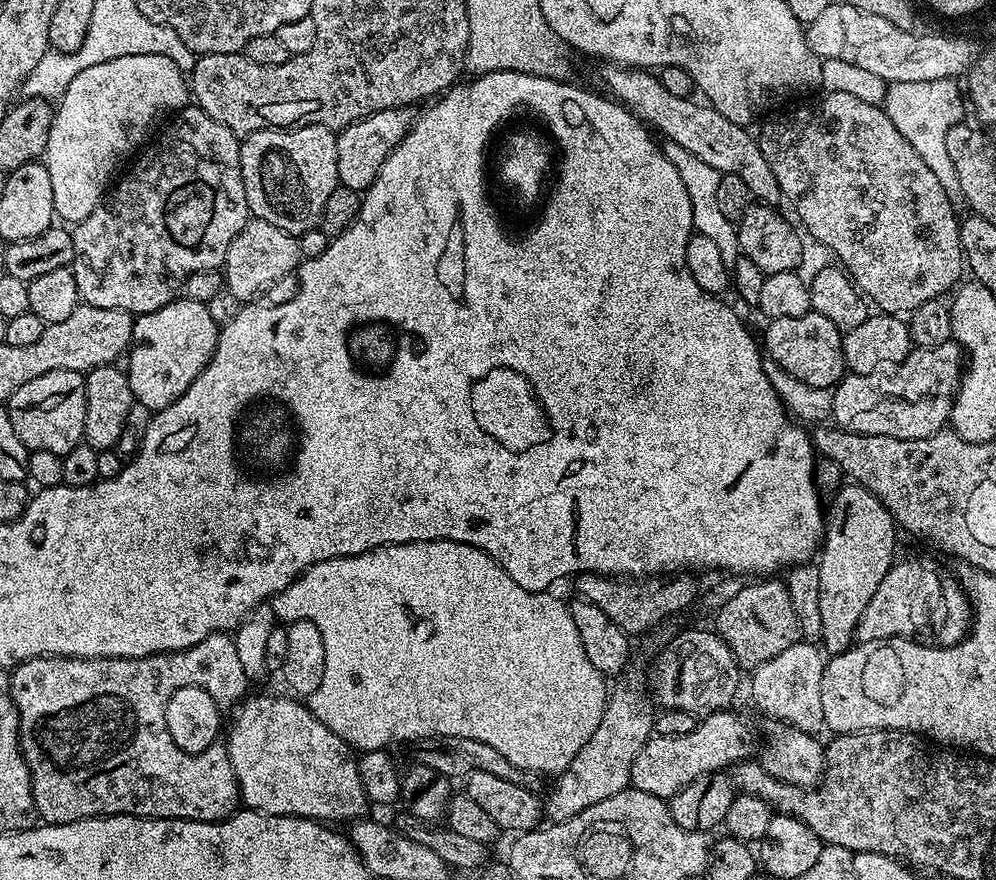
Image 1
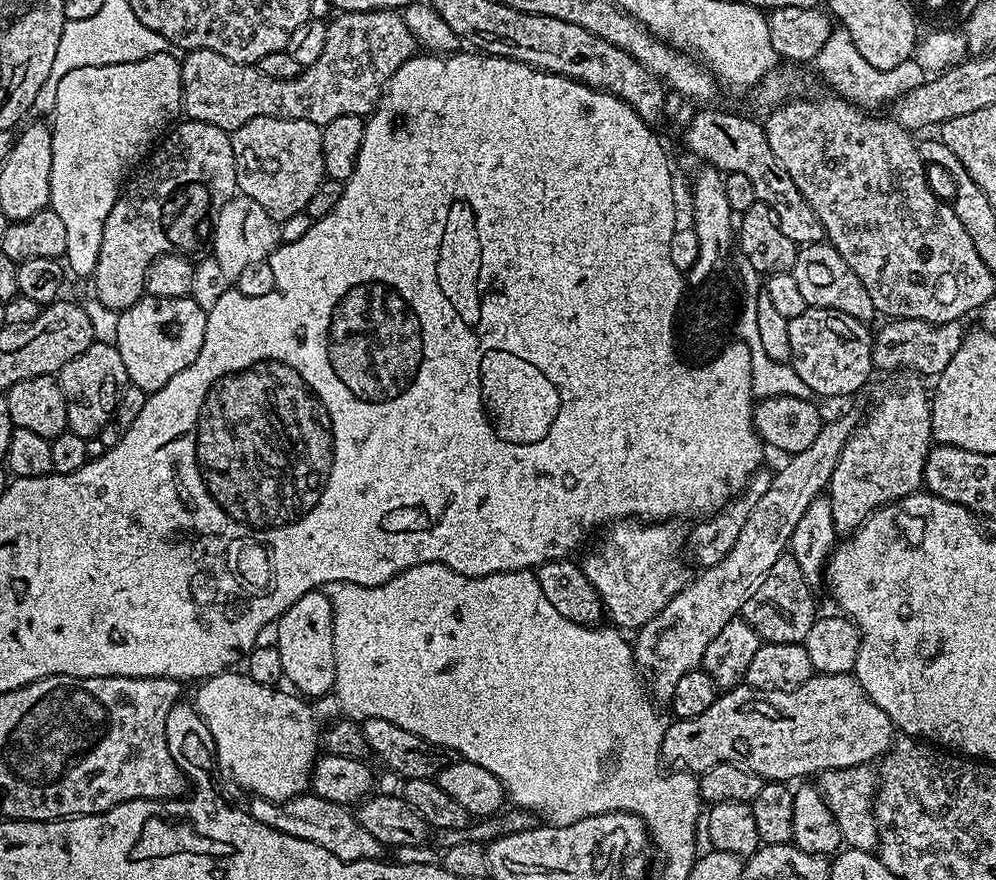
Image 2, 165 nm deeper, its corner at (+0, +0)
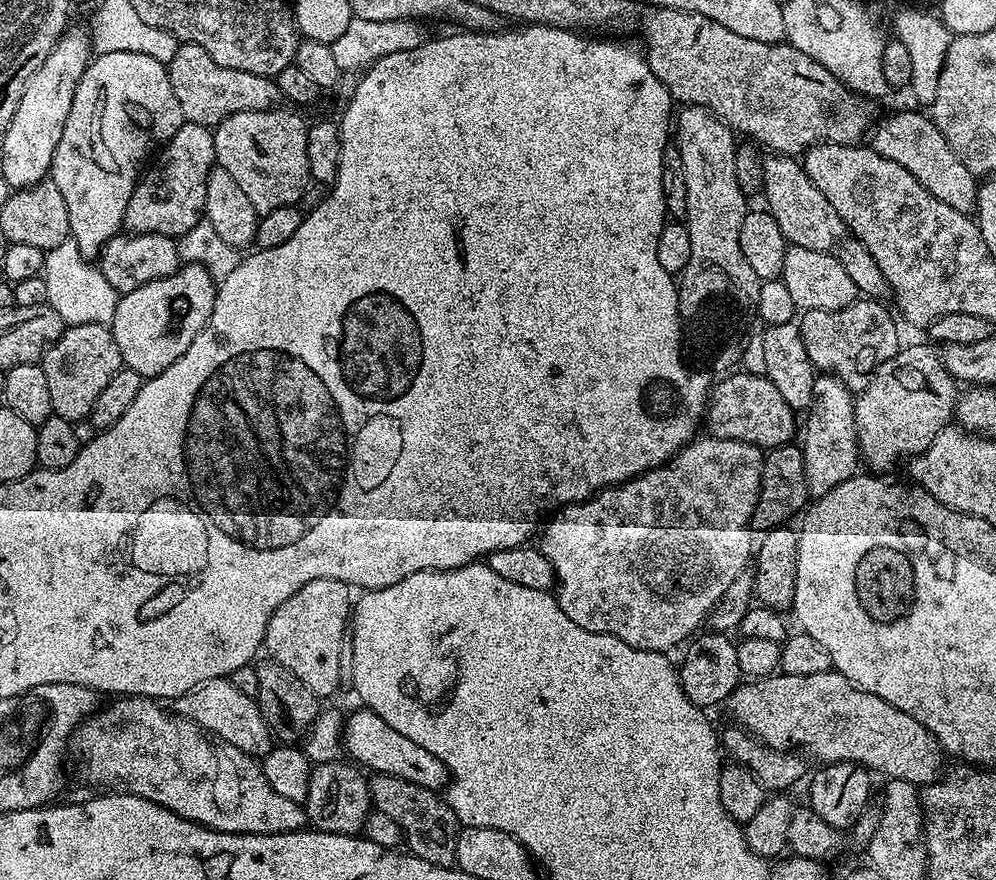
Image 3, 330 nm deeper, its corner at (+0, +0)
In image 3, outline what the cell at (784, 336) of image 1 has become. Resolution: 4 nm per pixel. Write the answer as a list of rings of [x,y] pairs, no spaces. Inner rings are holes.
[[[858,298],[850,306],[842,310],[807,310],[799,317],[802,342],[806,342],[806,354],[810,354],[810,362],[821,373],[831,374],[846,385],[853,394],[858,394],[872,381],[872,376],[894,354],[900,351],[902,341],[892,316],[883,308],[876,298]]]

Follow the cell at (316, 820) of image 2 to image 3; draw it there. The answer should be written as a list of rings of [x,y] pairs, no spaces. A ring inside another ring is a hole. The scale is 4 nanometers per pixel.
[[[125,696],[111,702],[105,712],[93,712],[70,741],[81,778],[96,790],[130,792],[219,832],[269,836],[298,832],[308,824],[304,805],[282,798],[266,782],[263,767],[238,746],[175,711],[167,712],[167,707],[149,697]]]

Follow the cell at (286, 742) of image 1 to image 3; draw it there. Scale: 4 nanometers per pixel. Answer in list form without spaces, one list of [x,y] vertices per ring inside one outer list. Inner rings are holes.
[[[220,677],[207,680],[194,691],[177,697],[174,702],[177,715],[192,720],[200,728],[215,733],[231,745],[238,746],[243,752],[251,756],[264,756],[271,751],[271,728],[260,712],[260,706],[253,697],[244,694],[232,684],[231,679]]]

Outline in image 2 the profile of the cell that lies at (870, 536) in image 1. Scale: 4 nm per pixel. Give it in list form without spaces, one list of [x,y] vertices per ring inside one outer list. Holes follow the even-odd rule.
[[[900,374],[895,377],[896,385],[884,392],[876,400],[876,405],[868,412],[864,425],[857,427],[852,437],[844,443],[842,454],[832,471],[832,481],[828,483],[826,495],[834,510],[837,533],[851,534],[860,528],[873,512],[900,500],[904,496],[921,491],[924,482],[924,467],[928,452],[934,447],[931,432],[932,401],[930,392],[924,389],[921,377],[916,374]]]

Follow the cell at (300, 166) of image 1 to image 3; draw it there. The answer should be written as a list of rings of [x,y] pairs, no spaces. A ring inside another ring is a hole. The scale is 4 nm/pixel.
[[[277,106],[230,114],[230,118],[215,125],[212,133],[216,164],[238,182],[258,214],[299,205],[312,180],[310,162],[306,162],[308,124],[296,112],[299,111]]]

